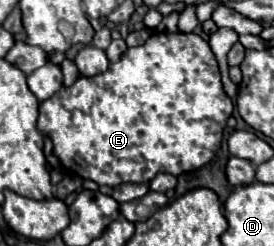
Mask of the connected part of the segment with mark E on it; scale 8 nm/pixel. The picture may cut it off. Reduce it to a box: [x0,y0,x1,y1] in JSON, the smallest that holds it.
[37,32,233,188]

